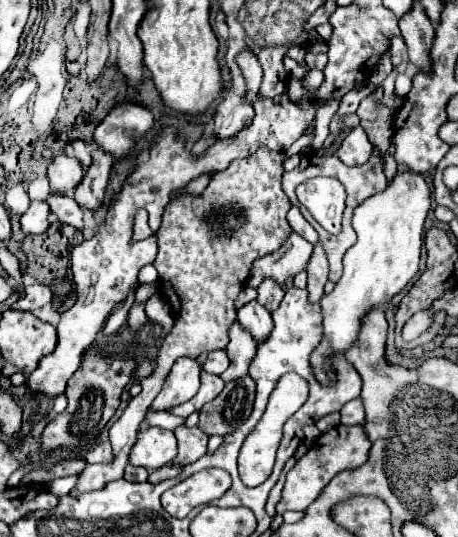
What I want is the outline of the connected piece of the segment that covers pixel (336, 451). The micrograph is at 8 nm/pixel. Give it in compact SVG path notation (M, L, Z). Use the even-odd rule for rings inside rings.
M337 425L337 427L329 429L327 433L323 433L315 441L315 445L307 451L307 455L301 461L297 461L295 467L287 473L287 481L285 481L285 487L283 487L283 497L281 497L279 505L277 505L277 513L281 515L287 509L295 509L295 511L307 509L317 499L317 495L323 491L323 487L339 471L355 469L355 467L363 465L367 461L369 449L371 449L371 443L365 437L361 425L353 425L353 427Z

